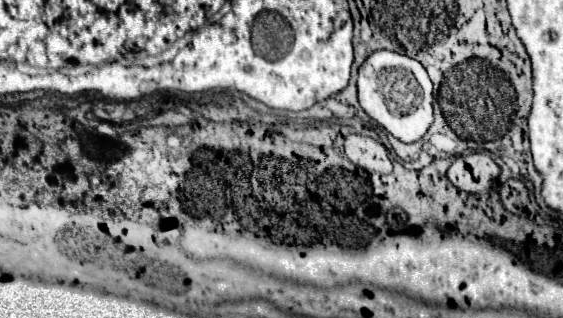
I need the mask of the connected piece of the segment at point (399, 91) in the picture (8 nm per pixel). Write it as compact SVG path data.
M378 50L372 52L358 70L358 102L364 112L402 142L418 142L434 122L432 80L424 66L410 56Z

